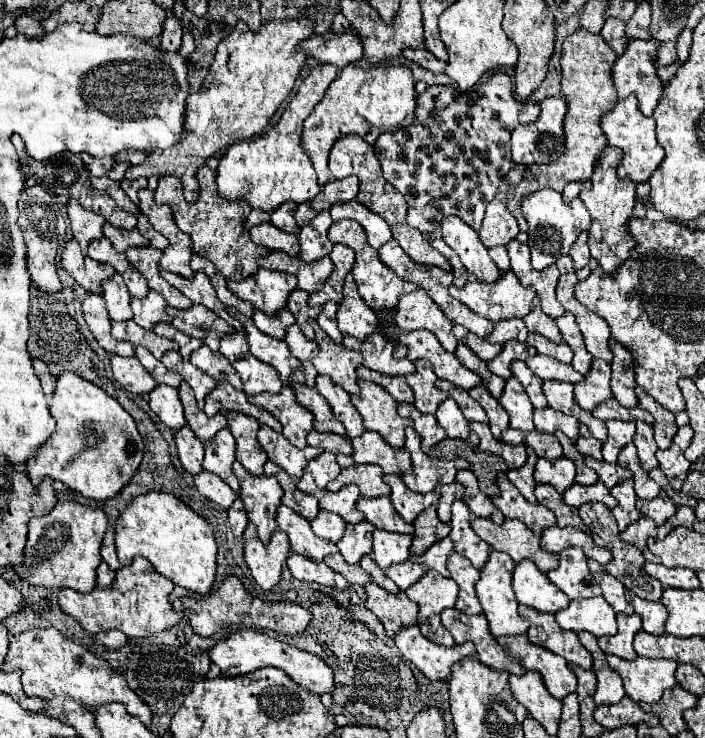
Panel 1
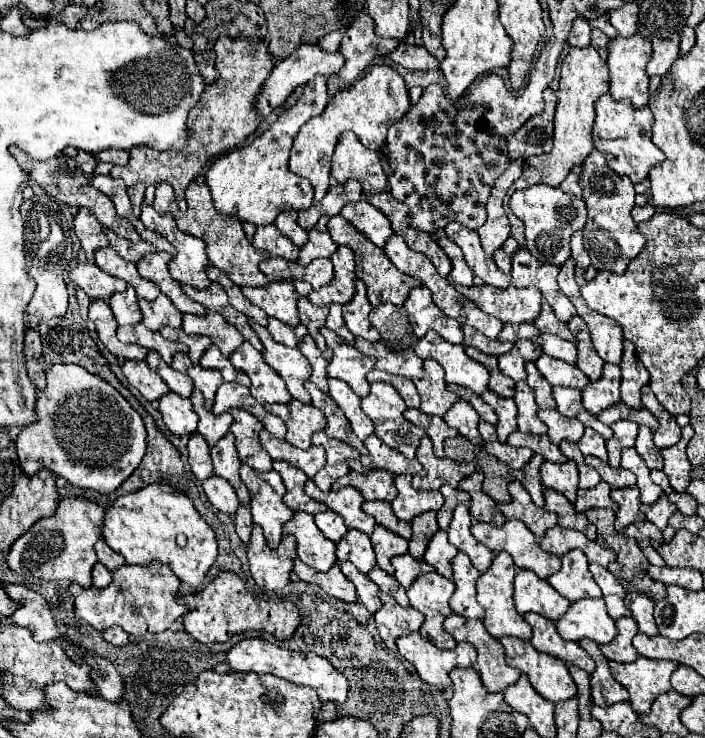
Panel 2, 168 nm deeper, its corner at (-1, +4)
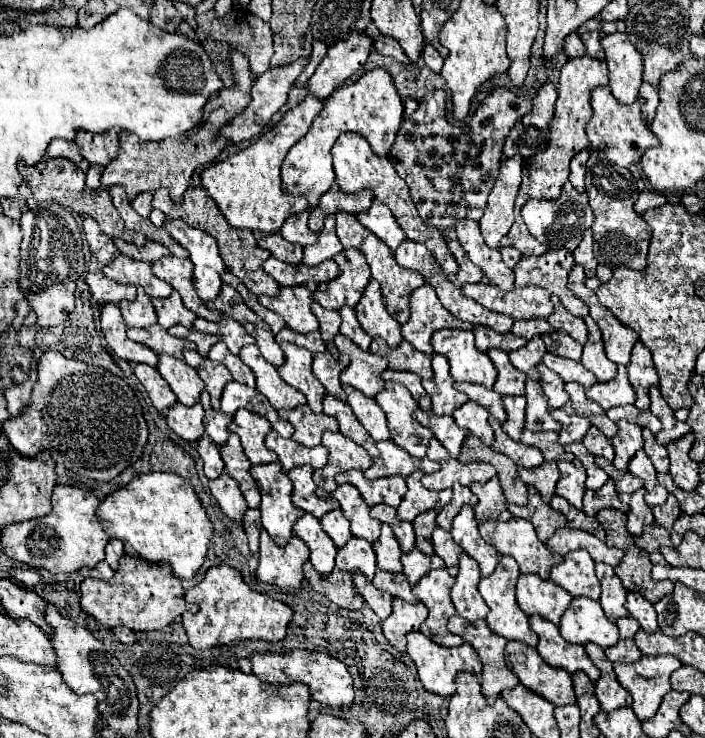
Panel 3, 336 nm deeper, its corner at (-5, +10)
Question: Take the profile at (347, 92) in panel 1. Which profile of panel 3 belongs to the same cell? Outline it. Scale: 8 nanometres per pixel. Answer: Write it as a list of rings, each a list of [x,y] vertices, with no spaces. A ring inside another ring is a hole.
[[[375,68],[363,74],[355,84],[337,88],[325,100],[325,108],[313,120],[309,132],[289,150],[287,158],[283,160],[281,166],[283,188],[293,196],[303,194],[309,206],[315,208],[319,198],[331,188],[335,180],[335,172],[331,164],[331,148],[339,138],[339,134],[357,132],[367,138],[367,142],[379,156],[387,156],[395,140],[395,134],[401,126],[401,120],[403,120],[403,100],[397,94],[397,88],[387,68]]]

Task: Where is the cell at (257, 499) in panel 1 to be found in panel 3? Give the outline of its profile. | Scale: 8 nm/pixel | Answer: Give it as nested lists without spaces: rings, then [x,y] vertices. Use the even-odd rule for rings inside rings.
[[[279,462],[251,466],[251,476],[261,490],[261,522],[277,546],[285,546],[291,538],[291,526],[305,512],[291,502],[291,480],[283,474]]]

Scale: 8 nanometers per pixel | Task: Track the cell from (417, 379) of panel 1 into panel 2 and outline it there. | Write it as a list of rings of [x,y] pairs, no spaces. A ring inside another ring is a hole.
[[[425,360],[425,374],[421,380],[415,380],[415,386],[421,396],[421,410],[431,416],[443,416],[459,400],[457,394],[447,390],[443,368],[433,360]]]

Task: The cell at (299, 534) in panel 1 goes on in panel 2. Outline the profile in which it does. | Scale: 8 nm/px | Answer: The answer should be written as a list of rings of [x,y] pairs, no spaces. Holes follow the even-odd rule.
[[[295,512],[295,518],[285,522],[283,534],[293,534],[297,538],[297,556],[307,566],[327,572],[337,562],[335,544],[321,534],[311,514]]]

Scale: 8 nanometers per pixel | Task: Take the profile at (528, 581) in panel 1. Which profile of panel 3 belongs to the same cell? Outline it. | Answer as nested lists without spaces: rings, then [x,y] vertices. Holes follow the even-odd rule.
[[[521,574],[517,580],[517,604],[527,616],[539,614],[545,620],[559,624],[571,600],[569,592],[551,580],[541,580],[537,574]]]

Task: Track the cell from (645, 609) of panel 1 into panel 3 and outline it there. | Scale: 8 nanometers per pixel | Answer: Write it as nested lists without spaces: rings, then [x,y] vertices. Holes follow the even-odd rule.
[[[629,592],[627,594],[627,604],[625,608],[629,610],[629,614],[639,620],[641,628],[645,632],[657,632],[657,614],[655,614],[655,608],[649,600],[645,600],[645,596],[641,596],[639,592]]]

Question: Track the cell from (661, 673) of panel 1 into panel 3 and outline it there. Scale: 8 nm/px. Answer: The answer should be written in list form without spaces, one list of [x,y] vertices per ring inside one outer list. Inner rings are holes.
[[[643,656],[639,662],[613,666],[619,684],[633,696],[633,712],[639,720],[647,720],[671,690],[669,676],[681,668],[681,662],[675,656]]]

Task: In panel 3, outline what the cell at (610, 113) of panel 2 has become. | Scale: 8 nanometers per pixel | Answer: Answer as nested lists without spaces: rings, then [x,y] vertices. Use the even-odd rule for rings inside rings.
[[[601,86],[595,88],[591,94],[591,106],[593,106],[593,118],[587,124],[585,132],[587,138],[591,142],[591,150],[599,152],[601,160],[607,160],[611,164],[629,168],[631,164],[637,164],[643,156],[645,150],[653,148],[659,144],[657,136],[653,136],[649,124],[645,122],[643,114],[641,114],[641,106],[645,104],[643,98],[635,100],[633,104],[621,104],[613,98],[613,94],[609,92],[609,86]]]

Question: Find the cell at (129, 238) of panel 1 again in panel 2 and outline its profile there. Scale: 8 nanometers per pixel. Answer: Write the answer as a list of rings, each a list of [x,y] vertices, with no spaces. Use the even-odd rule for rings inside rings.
[[[103,230],[105,232],[105,236],[109,238],[109,244],[111,244],[111,248],[121,256],[121,258],[125,258],[125,260],[129,260],[129,262],[137,262],[137,260],[141,260],[145,254],[149,254],[149,252],[155,252],[155,246],[149,246],[147,242],[137,242],[137,244],[133,244],[133,242],[125,242],[125,238],[117,238],[117,234],[113,234],[111,230]]]

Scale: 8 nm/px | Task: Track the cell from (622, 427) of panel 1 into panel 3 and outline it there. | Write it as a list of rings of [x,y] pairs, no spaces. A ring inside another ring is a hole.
[[[621,420],[617,422],[619,426],[619,432],[615,438],[611,438],[613,442],[613,448],[615,448],[615,460],[613,460],[613,466],[615,468],[621,468],[621,470],[627,470],[627,464],[629,464],[629,458],[643,448],[643,440],[641,440],[641,428],[633,422],[627,422],[627,420]]]

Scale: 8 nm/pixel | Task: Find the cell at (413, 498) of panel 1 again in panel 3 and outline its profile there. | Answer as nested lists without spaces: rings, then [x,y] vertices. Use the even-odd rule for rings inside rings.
[[[417,470],[407,476],[407,494],[403,496],[399,508],[397,508],[397,518],[399,520],[413,520],[417,514],[425,510],[441,510],[449,500],[451,500],[451,490],[427,490],[419,480],[423,472]]]

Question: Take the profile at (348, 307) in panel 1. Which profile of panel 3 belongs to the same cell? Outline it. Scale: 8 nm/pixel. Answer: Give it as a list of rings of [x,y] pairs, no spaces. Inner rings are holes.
[[[371,280],[361,296],[361,300],[355,306],[357,320],[361,328],[369,336],[381,336],[389,346],[397,346],[403,336],[401,336],[401,324],[389,316],[389,312],[383,306],[381,298],[381,288],[375,280]]]

